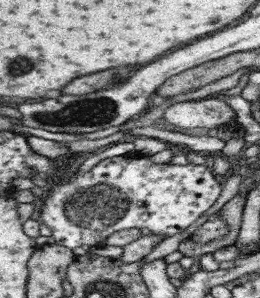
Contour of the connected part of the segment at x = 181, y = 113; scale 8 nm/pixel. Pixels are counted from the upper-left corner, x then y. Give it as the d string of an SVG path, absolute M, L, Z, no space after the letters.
M215 96L169 105L162 119L179 128L219 128L236 119L231 106Z

